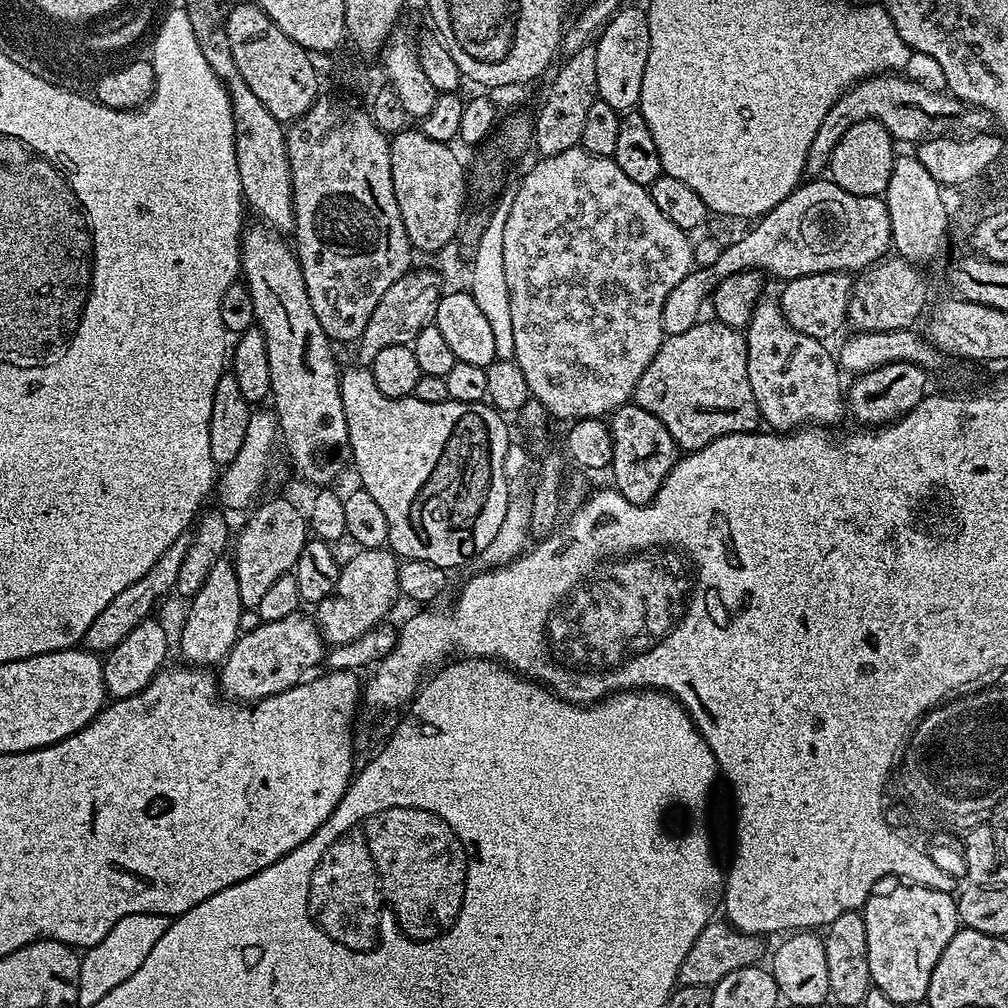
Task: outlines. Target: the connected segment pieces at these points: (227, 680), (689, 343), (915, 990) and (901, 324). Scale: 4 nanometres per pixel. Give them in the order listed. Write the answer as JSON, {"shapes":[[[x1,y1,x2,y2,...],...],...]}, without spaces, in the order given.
{"shapes":[[[299,611,286,618,278,618,278,622,260,622,257,623,257,628,252,628,249,632,247,629,236,637,236,644,228,651,218,668,218,688,229,701,255,702,274,694,282,694,282,690,290,690,316,670,311,668,322,664,326,656,326,641,320,635,320,625,315,619,311,615,304,615,303,611]],[[715,318,707,320,665,339,658,354,654,354,654,362,650,362,642,378,638,378,634,397,638,407,654,414,654,418,670,430,677,449,685,453,696,452,726,434,757,431,762,424,746,374,745,333]],[[900,882,897,885,897,888,892,888,889,892,877,891,869,896,862,915,866,922,866,950,872,987,882,990,897,1006,903,1006,906,1002,918,1002,927,997,930,974,934,974,934,966,938,966,942,950,946,950,950,938,954,938,958,931,958,917,953,893,930,890,911,882]],[[889,254,876,264,871,264,853,279,850,306,848,307,849,325,853,324,856,332,885,332,886,330,902,330,912,328,915,320,925,315,924,303,928,300,928,284,913,261,904,259,899,254]]]}

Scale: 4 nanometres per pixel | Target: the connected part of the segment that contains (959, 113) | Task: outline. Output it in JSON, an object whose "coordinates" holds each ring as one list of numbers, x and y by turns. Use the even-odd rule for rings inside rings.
{"coordinates":[[881,74,869,76,860,81,847,92,843,92,830,106,826,118,822,118,822,126,818,126,818,134,814,134,814,142,810,144,810,154,806,158,804,176,820,178,825,175,828,163,832,157,834,146,858,122,876,120,884,124,893,141,912,140,923,142,937,136,952,136,953,134,975,134,987,132,993,127,994,121,982,108,974,108,957,100,947,91,935,92,916,80,907,80,904,74]]}

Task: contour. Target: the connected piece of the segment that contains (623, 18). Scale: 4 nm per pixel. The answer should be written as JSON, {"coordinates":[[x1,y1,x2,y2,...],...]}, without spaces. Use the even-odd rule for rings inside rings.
{"coordinates":[[621,7,595,41,598,62,597,94,606,106,625,113,640,103,642,74,646,74,646,58,650,58,650,22,643,7]]}

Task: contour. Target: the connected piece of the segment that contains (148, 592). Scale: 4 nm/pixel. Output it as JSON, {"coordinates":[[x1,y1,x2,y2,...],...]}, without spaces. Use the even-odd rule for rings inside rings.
{"coordinates":[[187,535,179,536,170,546,170,550,166,550,166,554,162,554,162,558,158,558,158,562,154,562,154,566,150,566,150,570,146,570,146,574,142,574,142,578,138,578,138,582,134,582,134,586,126,586,126,590,122,590,122,594,117,594,110,601,110,606,106,606,106,610,102,610,102,614,98,614,98,618,94,618,94,622,90,622,90,630,86,630,82,641,83,647,87,648,89,652,107,654,114,646,118,646,128,637,130,630,134,630,134,626,149,619,155,613,152,611,155,610,156,603,167,592,171,593,175,589,178,582,178,570,182,570,182,562,186,562,188,557,189,543]]}

